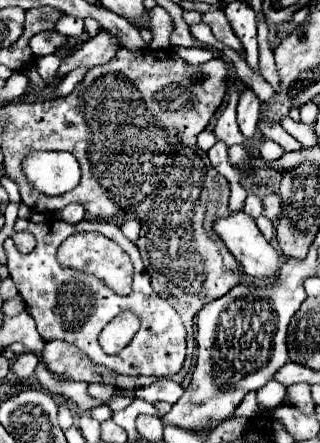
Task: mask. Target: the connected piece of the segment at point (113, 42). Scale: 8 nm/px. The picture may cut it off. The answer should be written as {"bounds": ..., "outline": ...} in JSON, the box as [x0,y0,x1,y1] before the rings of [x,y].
{"bounds":[57,32,119,78],"outline":[[[99,32],[95,38],[83,42],[73,54],[62,59],[57,78],[65,78],[71,70],[79,66],[85,66],[89,70],[89,68],[107,64],[115,56],[117,48],[119,48],[119,40],[115,36],[107,32]]]}

